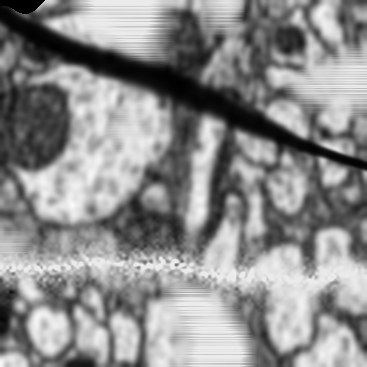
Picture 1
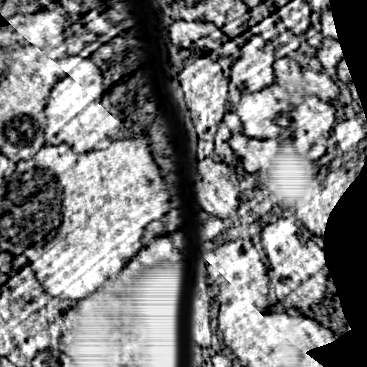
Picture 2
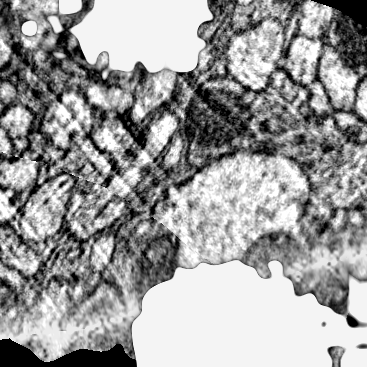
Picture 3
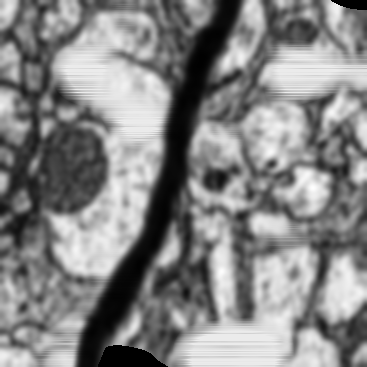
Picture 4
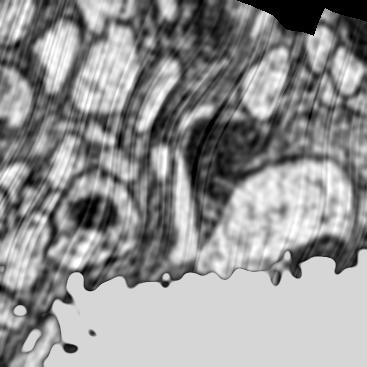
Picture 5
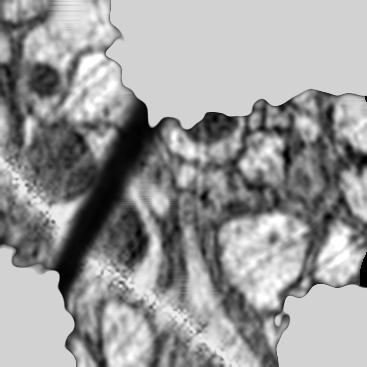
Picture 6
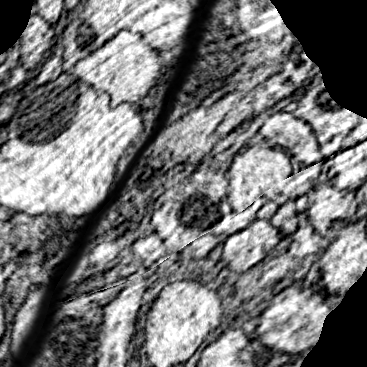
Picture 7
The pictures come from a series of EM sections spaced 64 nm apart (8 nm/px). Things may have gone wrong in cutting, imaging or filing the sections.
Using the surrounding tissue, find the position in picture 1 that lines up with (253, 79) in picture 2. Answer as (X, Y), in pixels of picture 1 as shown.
(333, 125)

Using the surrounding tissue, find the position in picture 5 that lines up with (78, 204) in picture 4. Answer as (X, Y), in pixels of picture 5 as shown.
(320, 243)

